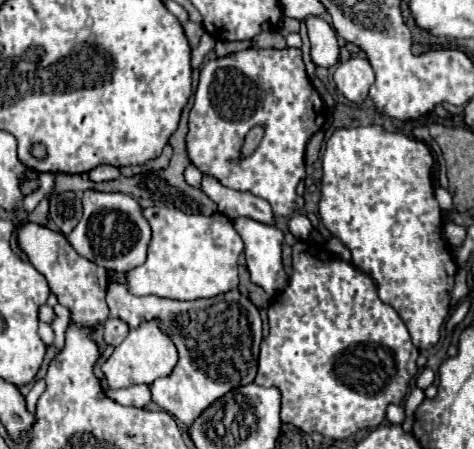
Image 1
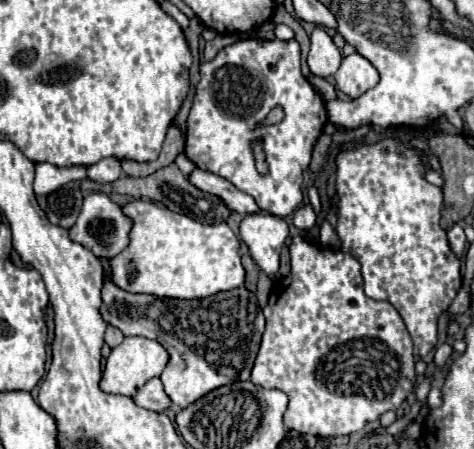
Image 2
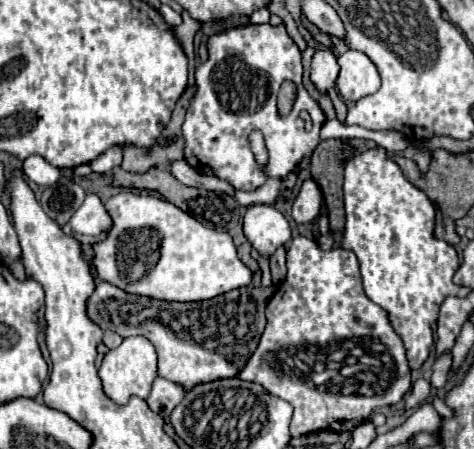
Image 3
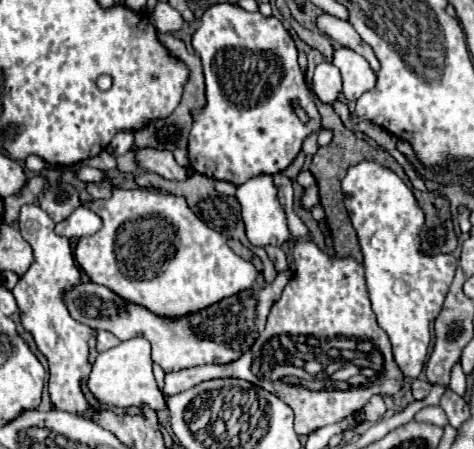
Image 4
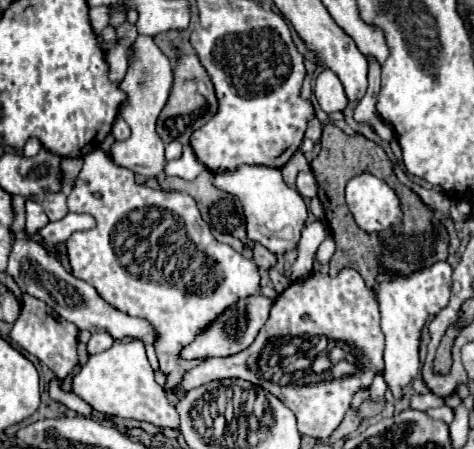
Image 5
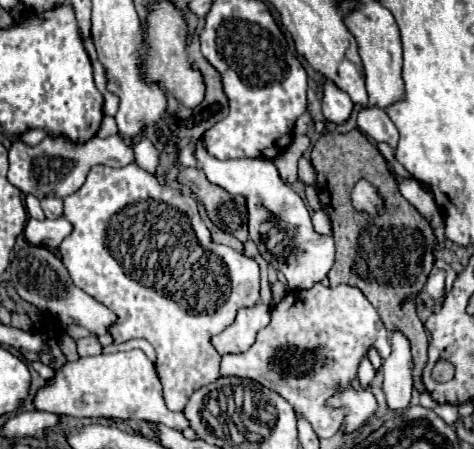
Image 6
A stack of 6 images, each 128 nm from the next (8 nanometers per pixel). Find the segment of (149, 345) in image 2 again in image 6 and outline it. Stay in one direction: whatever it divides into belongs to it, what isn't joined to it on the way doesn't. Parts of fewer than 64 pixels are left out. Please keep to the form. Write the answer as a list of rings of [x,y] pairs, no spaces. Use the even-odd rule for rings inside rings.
[[[142,350],[98,354],[78,358],[76,362],[66,362],[64,366],[56,368],[54,378],[38,390],[38,394],[34,396],[34,408],[78,418],[120,418],[160,422],[174,430],[184,430],[190,426],[182,412],[170,412],[166,408],[154,364]]]

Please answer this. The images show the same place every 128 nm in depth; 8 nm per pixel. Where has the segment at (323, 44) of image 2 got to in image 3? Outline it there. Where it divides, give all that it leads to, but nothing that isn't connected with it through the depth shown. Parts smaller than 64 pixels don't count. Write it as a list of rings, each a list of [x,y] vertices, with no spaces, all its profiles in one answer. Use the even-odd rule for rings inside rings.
[[[316,50],[312,58],[312,72],[310,72],[310,80],[316,86],[316,90],[328,94],[328,90],[334,88],[336,84],[338,72],[340,66],[336,62],[336,56],[330,50]]]

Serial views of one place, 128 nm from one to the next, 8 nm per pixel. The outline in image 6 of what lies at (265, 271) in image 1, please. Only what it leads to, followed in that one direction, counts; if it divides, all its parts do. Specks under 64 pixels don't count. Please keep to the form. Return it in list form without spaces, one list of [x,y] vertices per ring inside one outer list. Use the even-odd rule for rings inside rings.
[[[196,140],[196,160],[212,184],[222,186],[230,194],[242,194],[248,198],[246,202],[248,202],[250,238],[260,248],[262,256],[270,264],[274,264],[276,270],[280,270],[286,276],[290,290],[308,290],[314,284],[320,284],[328,276],[336,253],[333,237],[320,236],[318,232],[312,232],[312,220],[310,220],[310,212],[308,212],[304,200],[286,182],[280,180],[278,170],[272,162],[266,162],[266,160],[216,160],[214,156],[208,156],[208,150],[204,148],[204,140]],[[278,222],[284,222],[286,226],[282,228],[282,224],[278,224]],[[260,226],[262,226],[262,236],[260,236]],[[288,236],[290,236],[292,252],[278,252],[278,248],[274,248],[274,244],[284,244]],[[262,238],[266,240],[266,244],[272,244],[272,246],[266,248]]]

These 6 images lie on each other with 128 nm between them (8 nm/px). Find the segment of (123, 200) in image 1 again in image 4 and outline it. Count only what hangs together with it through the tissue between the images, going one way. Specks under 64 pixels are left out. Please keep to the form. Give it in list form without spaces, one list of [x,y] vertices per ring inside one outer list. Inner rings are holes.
[[[80,206],[66,220],[58,222],[54,232],[66,238],[80,238],[80,236],[90,236],[100,228],[102,228],[102,220],[92,210]]]

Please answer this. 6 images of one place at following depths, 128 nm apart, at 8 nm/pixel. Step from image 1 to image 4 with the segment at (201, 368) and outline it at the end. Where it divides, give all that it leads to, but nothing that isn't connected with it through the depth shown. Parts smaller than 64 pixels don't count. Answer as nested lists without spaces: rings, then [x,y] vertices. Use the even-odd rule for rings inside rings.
[[[284,270],[272,284],[266,284],[262,290],[248,290],[236,296],[224,298],[218,304],[204,308],[196,314],[190,314],[180,320],[158,318],[142,306],[130,304],[118,298],[104,286],[82,282],[64,292],[64,304],[70,316],[92,330],[108,330],[118,340],[128,340],[142,336],[152,344],[152,360],[162,366],[164,372],[178,372],[184,368],[200,366],[200,364],[226,364],[242,356],[242,352],[250,350],[258,334],[264,330],[268,312],[272,304],[280,298],[282,288],[292,278],[292,270]]]

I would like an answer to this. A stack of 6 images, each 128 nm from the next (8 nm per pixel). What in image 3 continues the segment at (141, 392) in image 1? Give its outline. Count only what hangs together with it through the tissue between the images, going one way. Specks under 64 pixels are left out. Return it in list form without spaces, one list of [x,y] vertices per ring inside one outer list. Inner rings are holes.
[[[156,378],[152,392],[148,396],[148,406],[160,414],[160,416],[170,416],[170,412],[176,408],[176,404],[180,404],[182,396],[184,396],[184,388],[180,388],[180,384],[172,384],[170,380],[164,378]]]

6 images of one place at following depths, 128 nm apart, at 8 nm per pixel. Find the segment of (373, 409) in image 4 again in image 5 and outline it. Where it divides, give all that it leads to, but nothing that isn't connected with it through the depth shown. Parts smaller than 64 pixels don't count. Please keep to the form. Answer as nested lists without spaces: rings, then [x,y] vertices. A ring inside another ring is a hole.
[[[378,372],[378,374],[374,376],[374,382],[370,384],[370,398],[372,398],[372,400],[378,400],[378,402],[382,402],[382,400],[384,400],[386,390],[388,390],[388,386],[386,386],[386,382],[384,382],[382,374]]]

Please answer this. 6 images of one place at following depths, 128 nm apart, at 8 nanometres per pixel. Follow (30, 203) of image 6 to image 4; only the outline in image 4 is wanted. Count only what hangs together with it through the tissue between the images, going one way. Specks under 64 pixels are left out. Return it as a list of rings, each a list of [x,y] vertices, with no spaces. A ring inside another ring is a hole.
[[[22,206],[20,210],[20,234],[26,242],[30,242],[34,250],[34,264],[30,270],[18,280],[14,294],[36,294],[36,300],[16,298],[20,322],[24,330],[28,330],[38,346],[38,350],[46,356],[50,368],[50,400],[54,408],[82,414],[88,408],[84,394],[80,392],[80,380],[86,380],[92,366],[88,362],[88,338],[92,336],[92,328],[72,320],[68,314],[62,292],[80,282],[80,270],[74,262],[70,240],[54,234],[52,218],[40,206]]]

